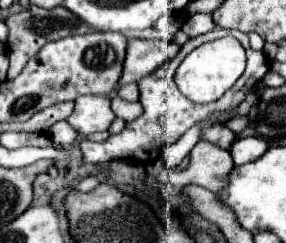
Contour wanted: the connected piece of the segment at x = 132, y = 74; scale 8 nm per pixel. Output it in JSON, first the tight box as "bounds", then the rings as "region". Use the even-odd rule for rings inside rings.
{"bounds":[113,39,179,95],"region":[[[129,39],[127,43],[127,57],[123,63],[121,79],[113,89],[113,95],[127,83],[135,83],[145,75],[151,75],[157,67],[167,63],[173,55],[177,55],[179,45],[175,41],[143,41],[143,39]]]}

